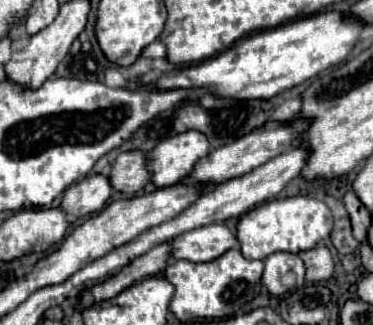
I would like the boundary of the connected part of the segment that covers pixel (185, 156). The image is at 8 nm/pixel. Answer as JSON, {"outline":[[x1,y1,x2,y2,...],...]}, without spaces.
{"outline":[[187,131,161,141,153,151,147,153,147,169,151,169,151,183,159,189,175,185,207,153,209,143,199,131]]}

